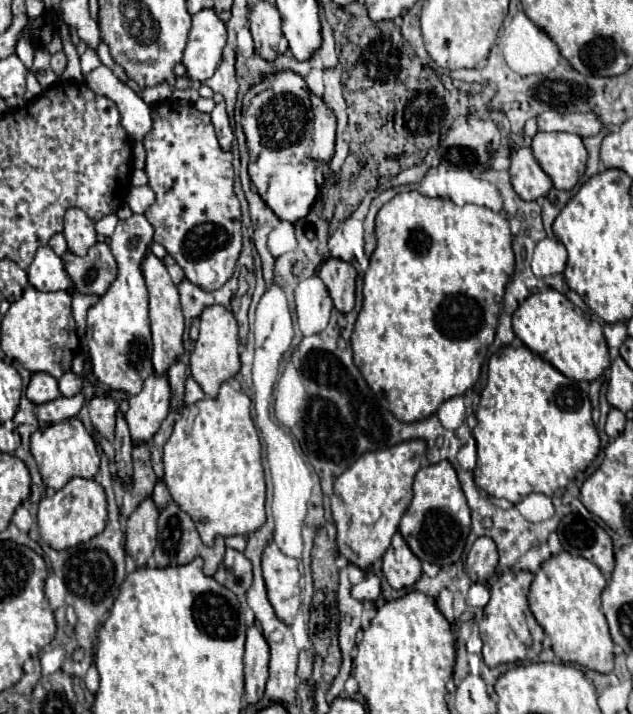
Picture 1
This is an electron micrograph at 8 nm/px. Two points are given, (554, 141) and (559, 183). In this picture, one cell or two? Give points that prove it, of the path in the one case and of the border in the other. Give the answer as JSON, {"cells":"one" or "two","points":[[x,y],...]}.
{"cells":"one","points":[[555,161]]}

